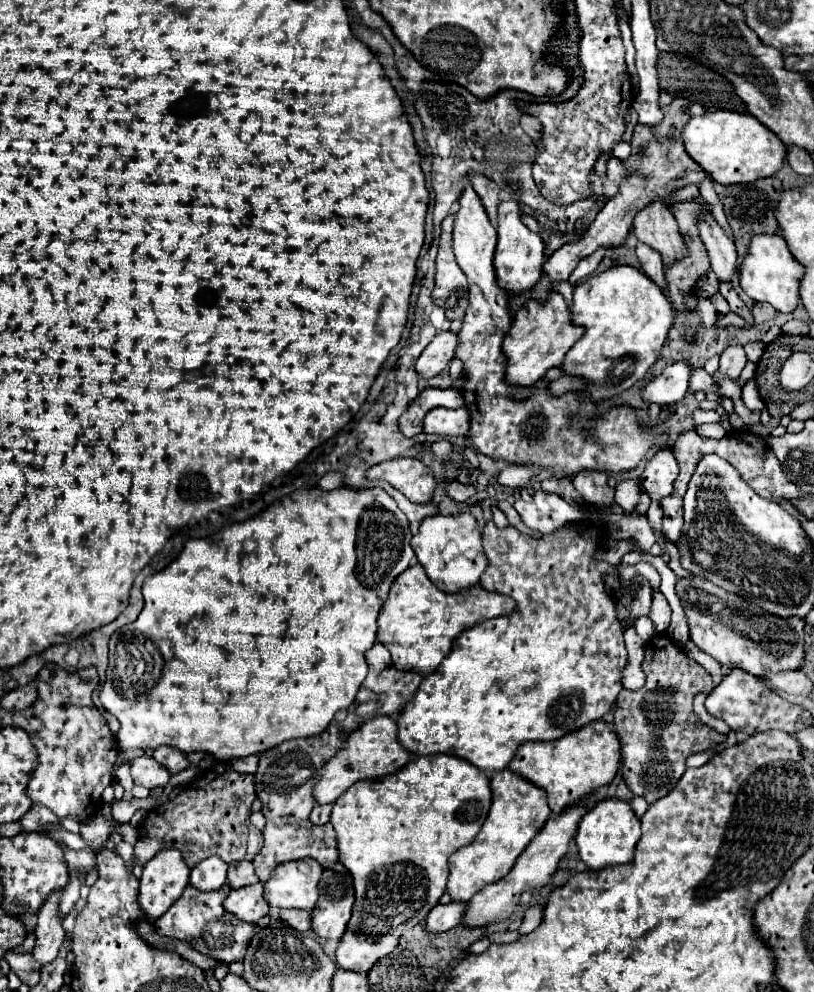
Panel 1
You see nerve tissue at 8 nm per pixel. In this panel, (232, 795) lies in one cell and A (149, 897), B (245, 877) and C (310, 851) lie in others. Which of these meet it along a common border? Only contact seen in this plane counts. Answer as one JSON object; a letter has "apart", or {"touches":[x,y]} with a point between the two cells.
{"A":{"touches":[171,848]},"B":{"touches":[239,861]},"C":{"touches":[261,845]}}

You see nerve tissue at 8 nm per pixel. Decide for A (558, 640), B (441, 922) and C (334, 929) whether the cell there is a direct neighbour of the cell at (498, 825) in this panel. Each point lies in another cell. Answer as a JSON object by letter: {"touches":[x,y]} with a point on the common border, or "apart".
{"A":{"touches":[498,769]},"B":{"touches":[460,901]},"C":"apart"}

